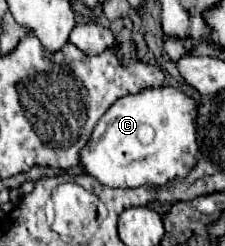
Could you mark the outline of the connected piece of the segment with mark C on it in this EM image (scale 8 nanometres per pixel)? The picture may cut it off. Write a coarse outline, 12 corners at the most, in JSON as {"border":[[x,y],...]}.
{"border":[[119,98],[81,152],[111,188],[167,186],[197,162],[197,102]]}

